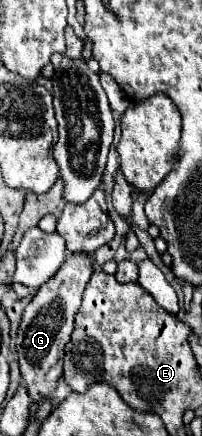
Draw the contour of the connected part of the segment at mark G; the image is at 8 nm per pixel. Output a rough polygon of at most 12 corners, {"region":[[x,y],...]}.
{"region":[[87,252],[31,298],[17,330],[29,396],[49,398],[93,274]]}

